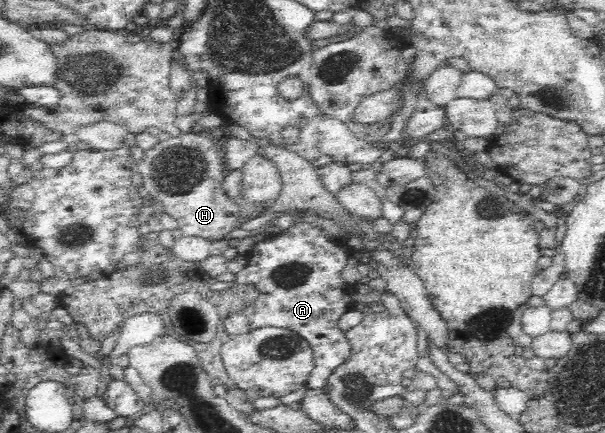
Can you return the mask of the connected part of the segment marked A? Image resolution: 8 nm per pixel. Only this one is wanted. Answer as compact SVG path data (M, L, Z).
M295 223L277 236L268 236L266 240L256 244L246 254L246 266L235 275L234 283L253 285L262 291L260 297L250 303L238 314L232 314L225 321L225 330L230 336L237 336L262 327L276 327L294 331L305 339L313 349L315 368L308 378L307 387L310 390L320 390L327 384L328 378L337 367L344 365L352 355L352 344L346 334L338 327L339 320L348 311L346 297L351 297L353 285L343 281L343 267L348 262L347 246L344 242L331 241L320 228L306 223Z

